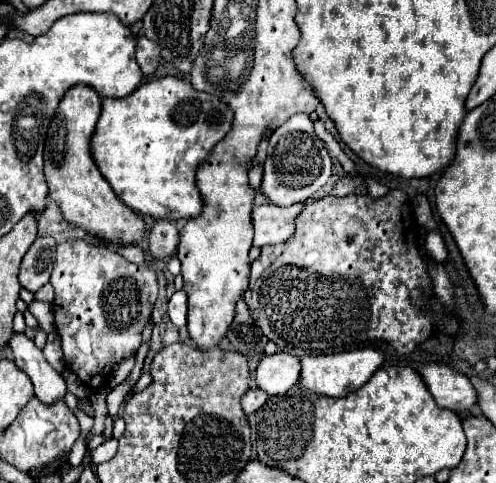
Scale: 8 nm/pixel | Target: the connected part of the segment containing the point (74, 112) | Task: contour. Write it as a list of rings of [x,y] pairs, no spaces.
[[[72,85],[60,99],[60,105],[48,125],[48,139],[44,147],[48,195],[60,205],[62,215],[70,225],[88,229],[90,235],[98,235],[104,241],[132,243],[144,237],[146,223],[114,195],[110,183],[100,175],[90,155],[90,139],[94,125],[100,119],[100,109],[102,99],[90,85]]]

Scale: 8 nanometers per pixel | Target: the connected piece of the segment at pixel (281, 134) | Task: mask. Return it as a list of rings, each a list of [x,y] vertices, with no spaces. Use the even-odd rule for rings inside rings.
[[[308,115],[290,117],[284,125],[280,125],[270,141],[268,141],[268,155],[264,163],[264,179],[262,179],[262,193],[274,205],[294,205],[306,201],[308,197],[316,195],[322,185],[330,179],[332,159],[330,153],[314,133],[314,125]]]

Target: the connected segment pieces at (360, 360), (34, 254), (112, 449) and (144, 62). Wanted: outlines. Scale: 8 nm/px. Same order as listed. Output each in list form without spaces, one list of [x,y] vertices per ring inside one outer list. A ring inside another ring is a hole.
[[[362,347],[362,349],[350,349],[342,353],[330,353],[330,355],[306,355],[302,357],[302,377],[300,385],[306,389],[328,395],[328,397],[344,397],[358,387],[362,387],[372,373],[384,363],[384,351],[374,347]]]
[[[38,237],[28,253],[22,257],[18,281],[24,289],[36,293],[50,281],[50,273],[56,259],[56,241],[52,237]]]
[[[111,438],[110,440],[96,447],[96,449],[92,449],[92,451],[90,451],[90,457],[92,457],[94,465],[98,465],[98,463],[104,463],[104,461],[110,461],[110,459],[116,455],[117,450],[118,441]]]
[[[142,35],[136,45],[136,59],[144,75],[152,75],[160,65],[160,45],[156,45],[156,41],[150,41],[148,37]]]

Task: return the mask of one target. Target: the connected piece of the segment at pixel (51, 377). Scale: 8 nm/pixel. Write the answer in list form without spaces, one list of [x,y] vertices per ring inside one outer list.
[[[14,333],[10,349],[14,353],[14,363],[30,377],[34,395],[42,403],[52,405],[64,399],[66,381],[58,371],[52,369],[52,365],[46,361],[44,353],[34,345],[32,339],[28,339],[24,333]]]

